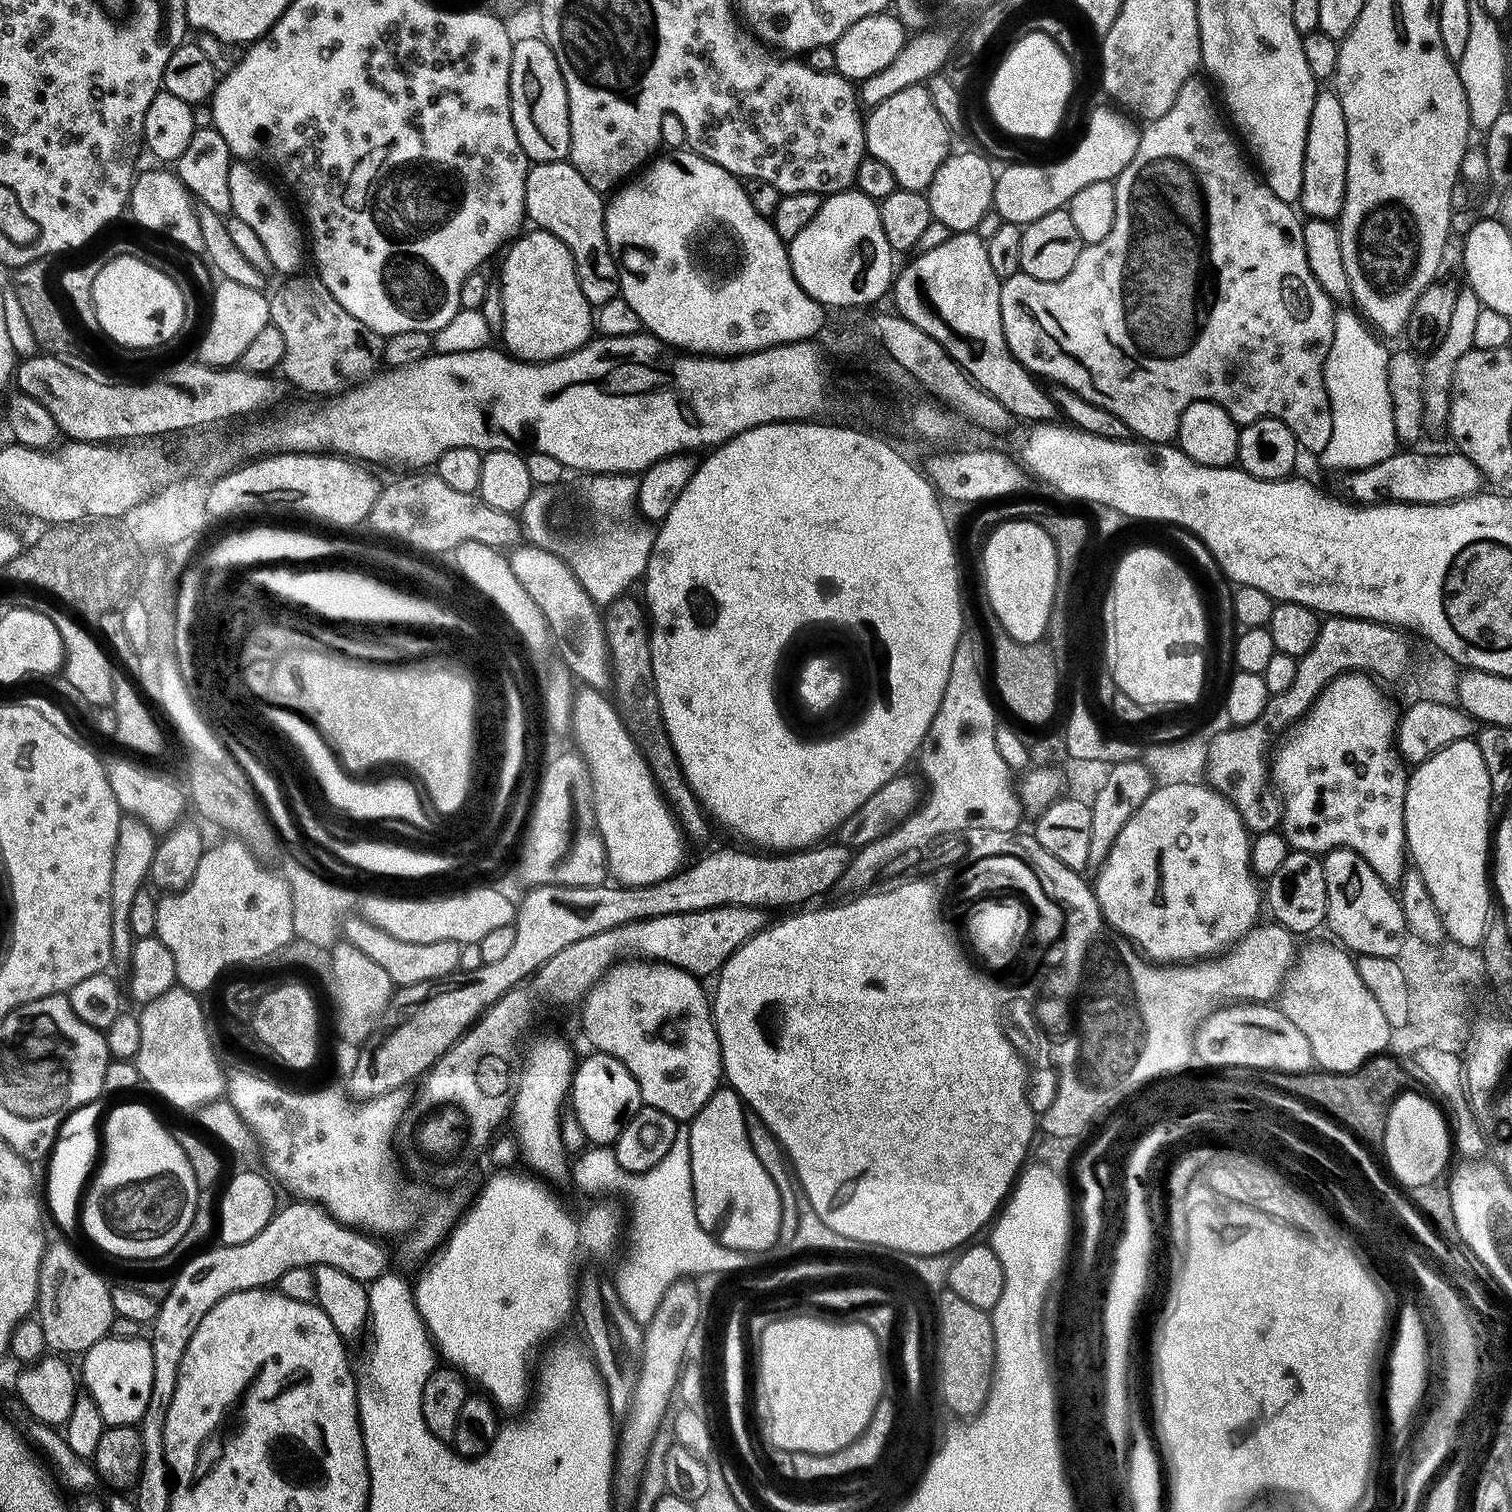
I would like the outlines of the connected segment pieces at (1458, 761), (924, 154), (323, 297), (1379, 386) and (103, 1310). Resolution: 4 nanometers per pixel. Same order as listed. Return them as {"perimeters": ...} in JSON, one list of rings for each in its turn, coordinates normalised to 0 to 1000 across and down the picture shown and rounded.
{"perimeters":[[[[976,489],[962,491],[933,509],[929,534],[930,563],[948,594],[957,618],[967,626],[978,628],[981,625],[988,603],[988,590],[985,587],[985,548],[984,550],[984,536],[987,534],[985,512],[983,512],[983,504],[980,504],[980,496],[978,496]]],[[[606,57],[594,60],[580,71],[573,75],[571,81],[573,103],[589,111],[593,122],[599,126],[610,128],[616,122],[618,115],[628,103],[628,87],[622,75],[618,72],[613,58]]],[[[191,182],[188,188],[179,193],[177,211],[186,220],[187,226],[189,228],[187,251],[194,257],[210,259],[212,263],[217,263],[241,254],[252,245],[255,223],[245,218],[245,216],[239,216],[234,208],[226,205],[224,197],[216,192],[211,183],[201,182]]],[[[884,206],[882,226],[876,245],[881,272],[881,286],[880,292],[877,292],[877,298],[872,300],[872,304],[884,313],[905,310],[919,303],[925,298],[920,256],[918,254],[919,233],[912,228],[913,226],[900,210],[894,206]]],[[[32,822],[29,827],[25,843],[25,856],[24,856],[23,870],[28,877],[28,882],[30,885],[32,892],[37,896],[58,894],[62,888],[68,886],[75,880],[74,875],[77,875],[78,871],[74,860],[74,852],[71,849],[49,826],[45,823]]]]}

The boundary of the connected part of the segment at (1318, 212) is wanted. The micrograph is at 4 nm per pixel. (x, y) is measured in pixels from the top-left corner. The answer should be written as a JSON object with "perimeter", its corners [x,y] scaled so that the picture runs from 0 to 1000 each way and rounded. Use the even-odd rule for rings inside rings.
{"perimeter":[[[871,60],[869,73],[866,73],[866,83],[864,86],[864,102],[861,110],[861,128],[858,138],[863,144],[869,146],[883,146],[888,139],[890,128],[890,104],[892,89],[890,75],[883,60]]]}

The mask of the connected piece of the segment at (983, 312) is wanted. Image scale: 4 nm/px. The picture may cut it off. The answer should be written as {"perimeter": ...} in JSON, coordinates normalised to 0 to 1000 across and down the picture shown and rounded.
{"perimeter":[[[647,153],[634,153],[628,159],[619,161],[606,169],[598,178],[595,178],[589,191],[589,198],[593,198],[592,206],[601,211],[608,218],[618,224],[649,258],[654,259],[667,272],[673,278],[696,279],[699,277],[700,271],[696,265],[696,260],[683,247],[671,237],[663,218],[661,204],[661,188],[663,186],[655,177],[655,168],[652,168],[652,159]]]}

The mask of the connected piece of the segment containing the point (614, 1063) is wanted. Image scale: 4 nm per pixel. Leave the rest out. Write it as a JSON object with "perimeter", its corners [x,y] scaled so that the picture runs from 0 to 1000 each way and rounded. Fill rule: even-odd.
{"perimeter":[[[390,695],[390,698],[385,700],[380,704],[380,709],[378,710],[378,716],[377,720],[377,735],[382,738],[382,743],[386,748],[388,756],[392,758],[404,758],[407,756],[409,750],[414,741],[420,737],[425,731],[422,716],[419,716],[419,710],[401,696]]]}

